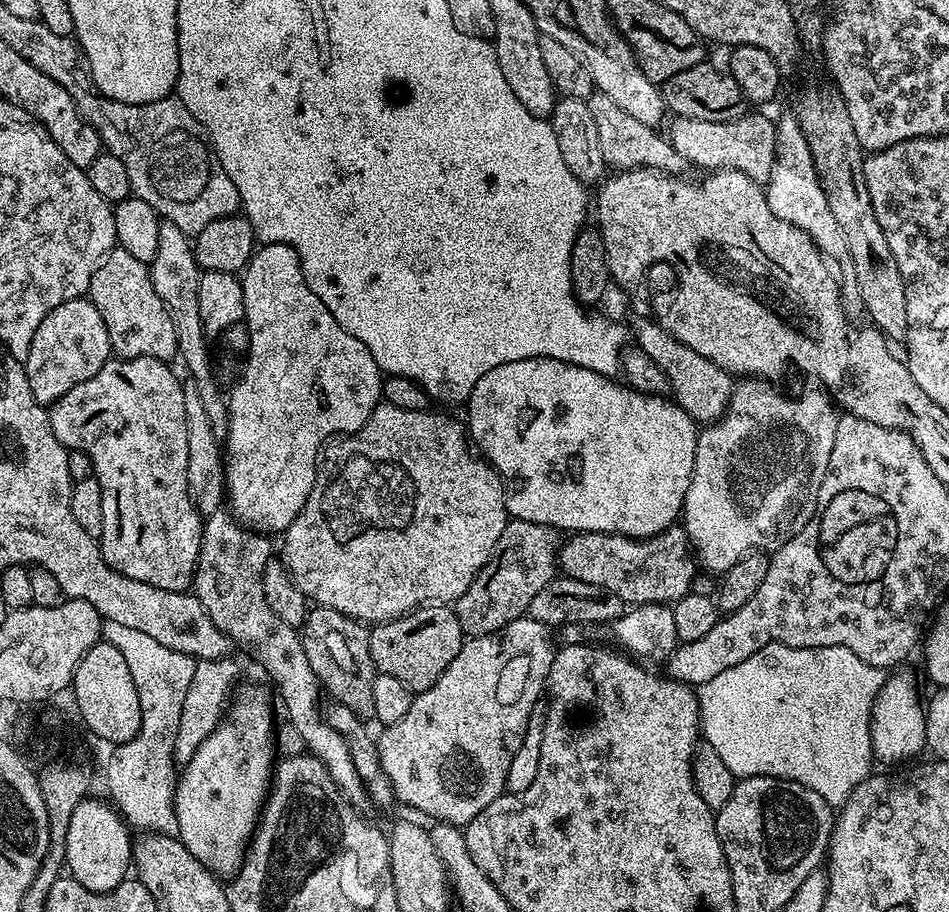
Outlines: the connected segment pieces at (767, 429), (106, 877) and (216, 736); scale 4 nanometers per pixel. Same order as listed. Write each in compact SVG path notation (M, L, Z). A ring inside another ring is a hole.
M744 378L739 382L744 385L744 388L741 388L739 384L733 387L732 397L724 415L719 420L713 420L711 424L699 429L696 438L696 453L694 454L694 470L690 478L688 493L684 499L682 513L682 527L686 530L688 541L692 544L692 551L699 567L703 571L705 568L708 572L716 572L715 574L723 574L726 570L730 570L730 566L734 566L734 562L738 562L746 554L757 550L768 550L779 545L789 535L790 529L793 527L792 519L795 516L807 518L814 514L818 490L822 486L822 478L826 474L830 462L830 450L834 450L834 434L836 433L838 419L837 409L834 407L827 391L804 392L795 400L795 395L792 394L783 396L782 394L764 392L764 388L760 388L760 378Z
M86 798L74 806L64 859L73 880L95 892L109 892L129 875L134 840L131 835L128 837L129 825L111 803L92 799Z
M260 688L240 692L231 697L226 715L217 728L193 752L193 757L183 765L176 781L176 797L172 805L178 822L178 839L220 878L231 878L244 862L255 833L260 813L267 801L274 779L274 724L272 728L272 700Z

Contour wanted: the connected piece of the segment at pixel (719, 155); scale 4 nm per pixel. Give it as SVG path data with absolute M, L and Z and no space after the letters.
M745 114L737 120L727 120L726 122L706 122L705 120L691 120L689 116L676 116L673 124L669 123L666 128L668 140L682 154L682 158L689 164L697 164L703 170L720 170L733 168L742 174L746 174L757 182L767 181L771 173L771 167L775 160L775 136L776 125L772 120L768 121L764 116L751 116Z

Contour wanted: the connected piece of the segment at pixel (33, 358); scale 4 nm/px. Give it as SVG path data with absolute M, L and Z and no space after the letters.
M87 298L62 302L62 306L54 306L42 322L38 322L38 330L34 330L34 338L30 342L28 357L22 362L23 379L30 386L38 404L51 406L62 394L70 394L78 382L86 382L86 378L94 378L98 370L113 355L110 346L110 334L106 334L106 322L102 322L102 314L92 301Z

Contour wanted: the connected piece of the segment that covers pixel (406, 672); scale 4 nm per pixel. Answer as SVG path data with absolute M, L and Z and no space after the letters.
M425 604L423 608L416 608L412 612L407 612L405 616L399 616L397 620L385 620L377 623L369 631L369 648L373 656L373 662L376 664L376 671L379 674L390 674L390 678L398 678L410 691L415 694L425 692L458 658L458 650L462 650L465 642L465 634L462 626L458 622L455 611L447 604Z

